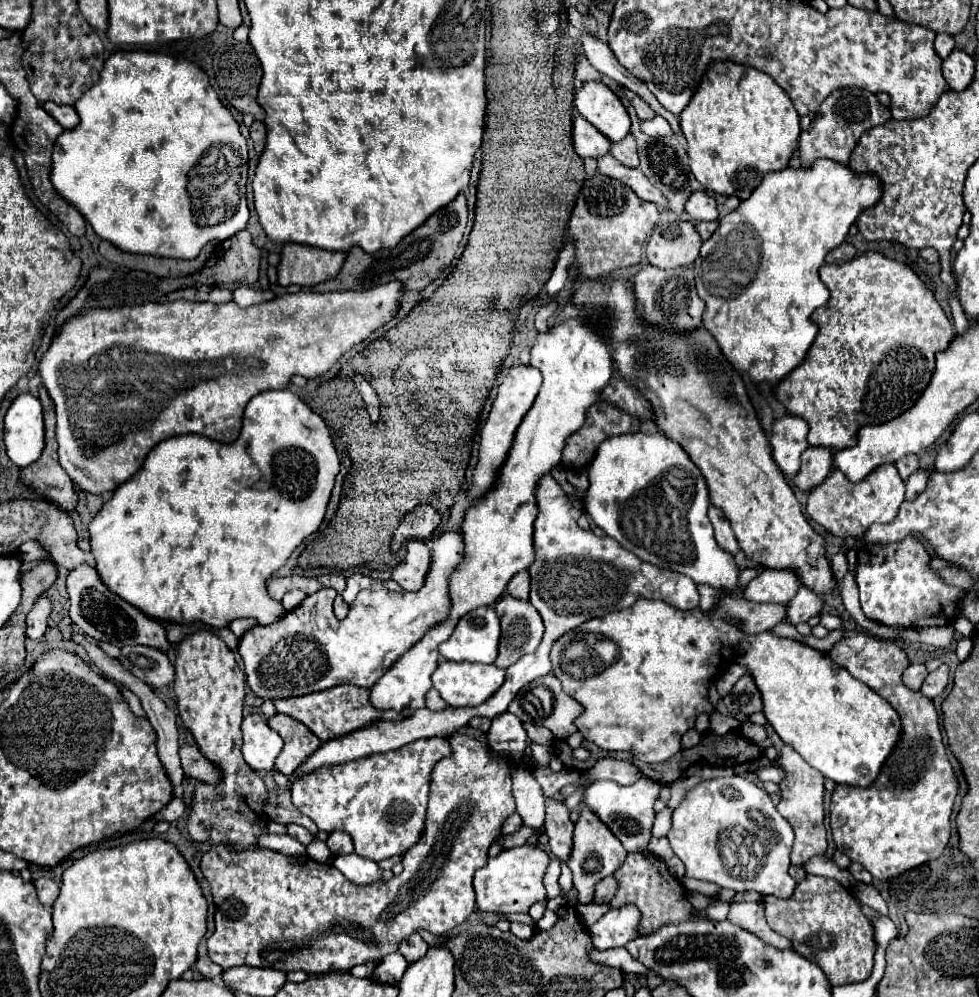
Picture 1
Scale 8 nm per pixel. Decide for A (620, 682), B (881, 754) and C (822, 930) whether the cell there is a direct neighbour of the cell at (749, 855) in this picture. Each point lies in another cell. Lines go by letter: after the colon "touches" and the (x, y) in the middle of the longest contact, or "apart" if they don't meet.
A: apart
B: apart
C: touches (779, 896)

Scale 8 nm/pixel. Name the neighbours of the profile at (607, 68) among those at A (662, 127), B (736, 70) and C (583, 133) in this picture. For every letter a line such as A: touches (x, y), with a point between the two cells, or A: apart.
A: touches (666, 120)
B: touches (679, 125)
C: apart

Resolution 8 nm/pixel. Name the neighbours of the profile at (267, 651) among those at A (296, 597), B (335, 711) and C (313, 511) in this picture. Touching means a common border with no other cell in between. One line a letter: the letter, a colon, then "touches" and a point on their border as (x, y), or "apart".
A: touches (296, 605)
B: touches (323, 690)
C: touches (272, 622)

